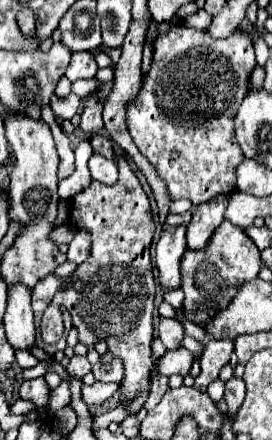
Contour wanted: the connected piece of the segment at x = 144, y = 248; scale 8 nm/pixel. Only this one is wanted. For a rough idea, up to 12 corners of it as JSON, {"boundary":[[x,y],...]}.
{"boundary":[[128,159],[70,199],[88,259],[54,299],[80,343],[124,363],[120,405],[150,395],[150,199]]}

